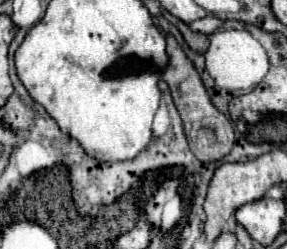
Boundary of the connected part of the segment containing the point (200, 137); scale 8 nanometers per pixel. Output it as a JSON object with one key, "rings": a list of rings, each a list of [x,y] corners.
{"rings":[[[166,36],[166,40],[168,40],[170,64],[168,64],[166,72],[162,74],[162,78],[168,82],[172,98],[174,98],[174,104],[176,104],[180,116],[182,116],[184,132],[186,132],[190,150],[204,164],[218,162],[218,160],[222,160],[232,150],[234,128],[232,128],[228,116],[224,116],[212,104],[212,100],[210,100],[210,96],[208,96],[208,92],[206,92],[206,88],[202,84],[202,78],[200,78],[200,74],[194,68],[194,62],[184,54],[184,50],[178,46],[178,42],[174,40],[174,36]]]}

